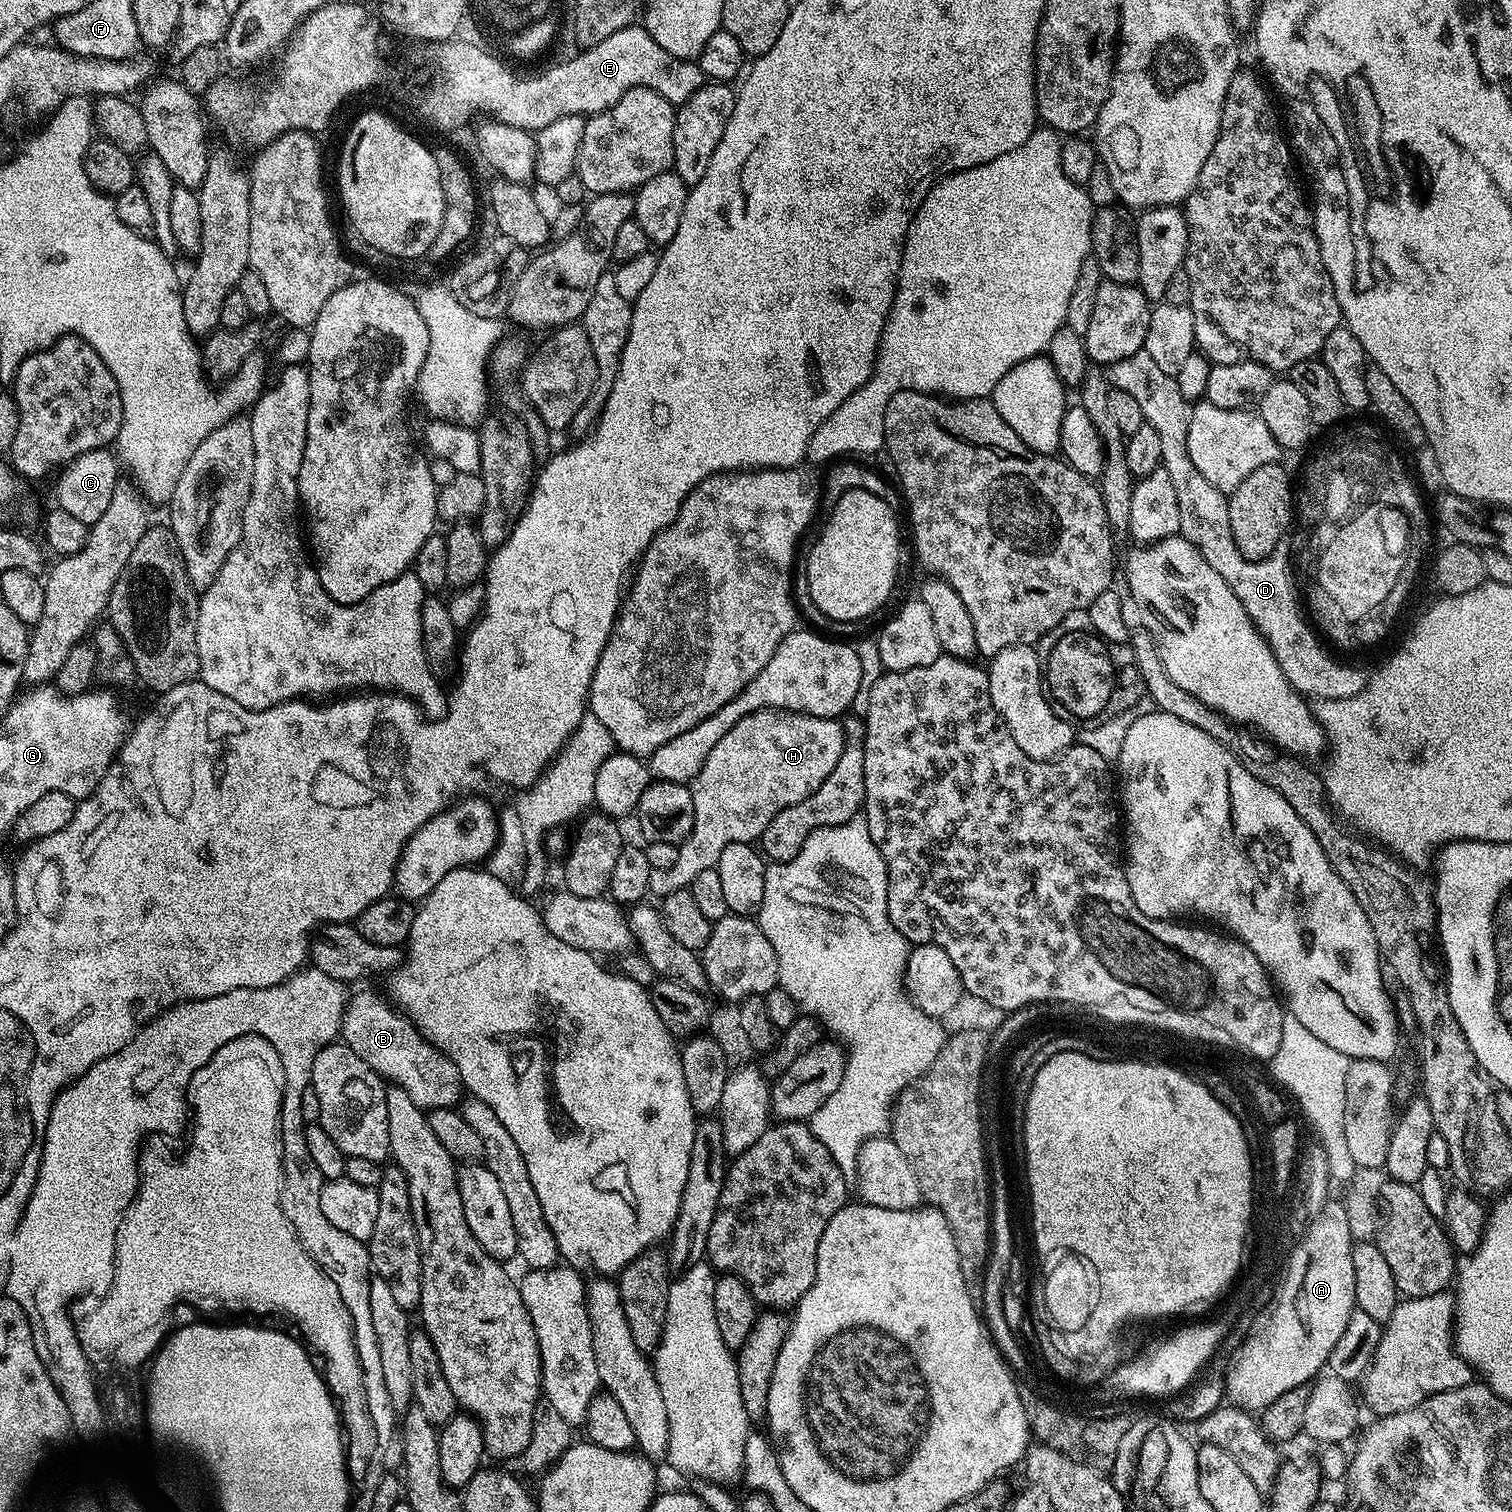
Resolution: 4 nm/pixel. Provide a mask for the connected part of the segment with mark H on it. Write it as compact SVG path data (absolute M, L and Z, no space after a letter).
M762 708L746 714L718 746L710 750L702 770L690 781L696 825L678 846L678 859L666 870L653 868L649 893L656 898L691 888L702 870L716 867L722 850L731 844L759 841L770 818L794 802L802 802L830 778L844 749L844 730L839 719L818 718L805 712Z

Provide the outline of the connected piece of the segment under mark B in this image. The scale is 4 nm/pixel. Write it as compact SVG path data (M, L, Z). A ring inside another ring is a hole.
M360 992L357 996L349 995L348 1004L344 1008L344 1017L340 1023L340 1036L343 1043L347 1044L350 1050L354 1050L354 1054L358 1054L362 1062L366 1062L366 1066L373 1068L389 1085L406 1090L406 1094L410 1094L410 1099L418 1107L431 1110L459 1105L462 1099L462 1081L458 1066L447 1054L439 1052L414 1027L407 1015L397 1010L391 1003L383 1004L382 1001L375 1000L368 992Z

